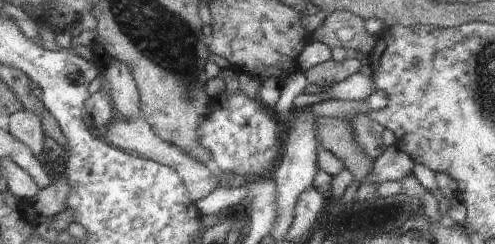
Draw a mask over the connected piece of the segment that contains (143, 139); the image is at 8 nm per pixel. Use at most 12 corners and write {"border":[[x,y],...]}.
{"border":[[143,118],[101,131],[112,145],[173,168],[191,200],[220,186],[219,173],[165,141]]}

